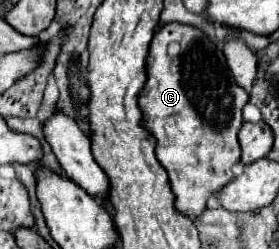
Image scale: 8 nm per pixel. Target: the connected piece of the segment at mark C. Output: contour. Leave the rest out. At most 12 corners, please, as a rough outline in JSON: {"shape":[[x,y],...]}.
{"shape":[[199,28],[153,36],[139,94],[177,212],[235,178],[249,94]]}

